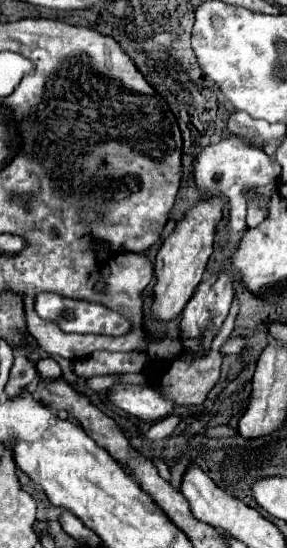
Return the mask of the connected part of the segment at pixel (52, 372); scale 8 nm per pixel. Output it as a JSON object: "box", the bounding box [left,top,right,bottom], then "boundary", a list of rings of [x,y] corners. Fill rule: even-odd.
{"box":[37,357,63,381],"boundary":[[[47,357],[41,359],[37,364],[37,370],[40,374],[42,381],[54,380],[63,376],[62,369],[56,360]]]}

